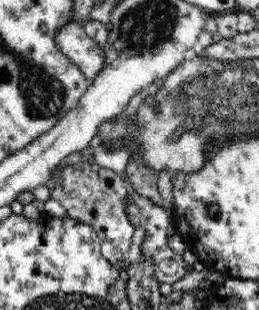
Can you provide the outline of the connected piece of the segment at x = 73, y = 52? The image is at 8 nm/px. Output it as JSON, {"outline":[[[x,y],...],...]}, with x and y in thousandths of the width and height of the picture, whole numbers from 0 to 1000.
{"outline":[[[278,61],[212,106],[212,135],[232,165],[278,194],[286,216],[309,219],[344,268],[398,226],[398,210],[413,206],[398,148],[378,145],[328,103],[317,77]]]}

